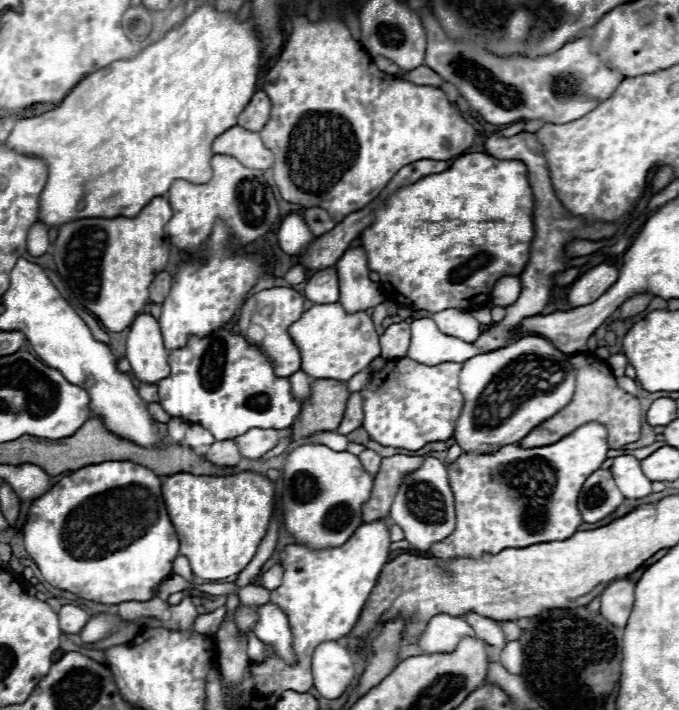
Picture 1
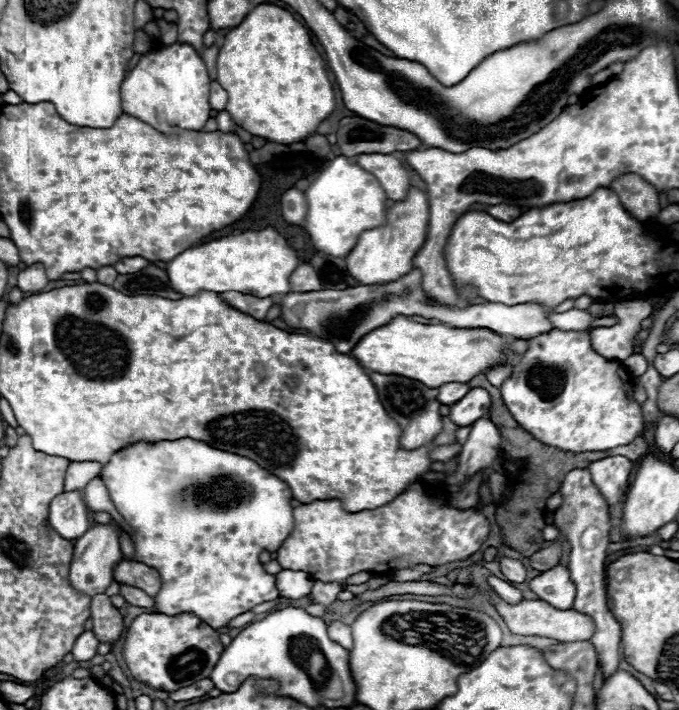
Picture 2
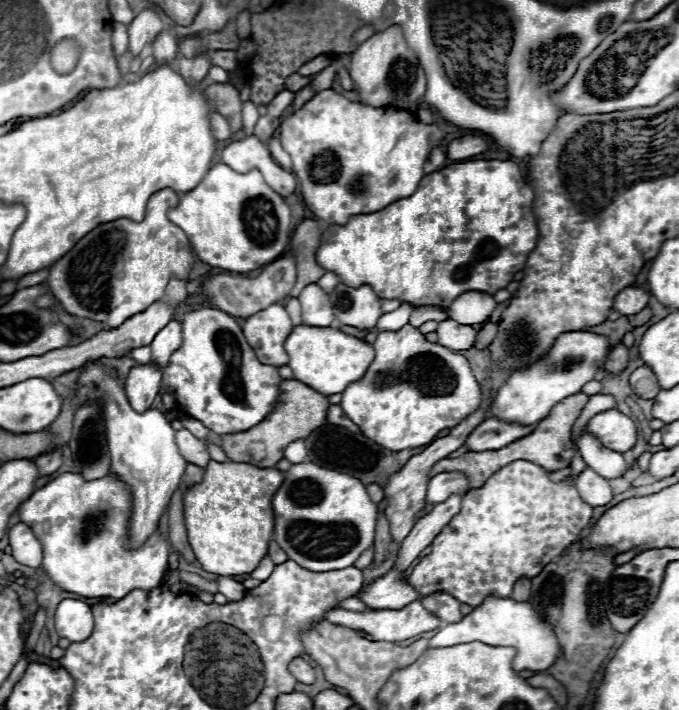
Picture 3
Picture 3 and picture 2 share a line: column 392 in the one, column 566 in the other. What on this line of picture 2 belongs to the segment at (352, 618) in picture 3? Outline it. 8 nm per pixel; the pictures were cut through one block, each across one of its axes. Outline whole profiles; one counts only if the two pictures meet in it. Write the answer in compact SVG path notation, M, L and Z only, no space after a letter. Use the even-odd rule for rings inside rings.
M494 596L492 604L496 606L498 614L504 618L506 626L514 634L544 636L544 638L552 638L552 640L560 640L560 642L590 640L594 636L594 620L572 608L568 612L560 612L558 608L552 608L550 604L544 604L544 600L522 600L520 604L506 604L500 596Z

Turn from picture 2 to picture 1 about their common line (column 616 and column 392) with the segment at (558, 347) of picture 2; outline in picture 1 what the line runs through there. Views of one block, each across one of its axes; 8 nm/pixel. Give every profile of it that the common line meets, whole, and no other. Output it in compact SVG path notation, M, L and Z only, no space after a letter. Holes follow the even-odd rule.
M410 358L390 360L380 372L370 374L370 384L360 392L364 396L364 428L382 446L420 450L430 442L448 440L454 434L464 398L458 390L462 364L446 362L424 366Z

